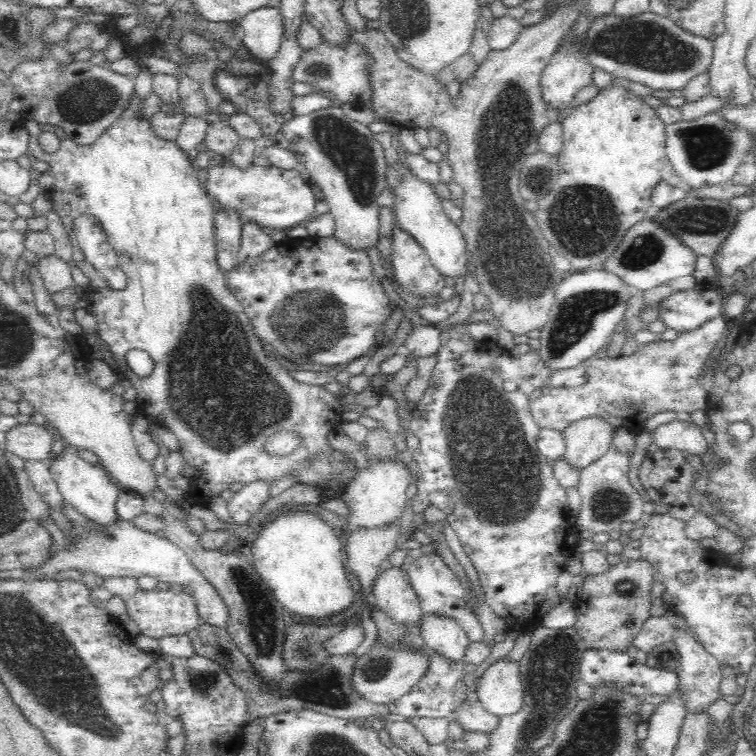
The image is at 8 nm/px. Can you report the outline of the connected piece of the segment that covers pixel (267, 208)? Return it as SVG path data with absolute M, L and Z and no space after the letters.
M220 162L215 165L209 165L200 174L201 187L205 189L208 198L214 202L214 205L233 206L239 208L244 220L255 220L262 226L272 228L292 228L298 225L304 225L308 221L318 216L316 208L316 196L312 190L312 184L300 175L298 169L284 170L277 166L259 166L250 164L246 168L234 166L232 162Z

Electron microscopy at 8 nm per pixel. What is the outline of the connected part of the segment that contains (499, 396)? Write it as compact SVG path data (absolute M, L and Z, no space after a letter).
M465 325L456 327L449 333L441 333L441 347L437 354L437 365L431 374L428 389L422 400L414 404L412 410L413 418L410 427L413 433L420 439L420 448L413 452L416 475L410 496L412 502L410 510L414 513L423 512L431 504L429 500L430 491L445 492L454 499L455 507L450 514L451 525L460 539L461 546L471 558L471 561L474 562L482 588L486 593L488 604L492 607L492 610L499 614L509 615L510 620L513 621L512 626L519 631L540 626L542 614L560 601L555 595L556 579L566 569L566 560L573 556L580 540L576 525L571 521L572 516L567 505L566 491L556 485L554 479L552 479L552 462L539 454L537 439L541 429L537 426L531 411L528 410L528 394L533 394L536 388L552 387L554 384L564 384L564 386L570 386L570 390L572 390L584 386L588 380L590 380L590 377L588 377L584 367L578 368L578 370L566 370L566 372L558 372L558 370L548 368L542 362L534 343L525 354L513 355L509 350L500 348L496 342L475 341L469 335Z

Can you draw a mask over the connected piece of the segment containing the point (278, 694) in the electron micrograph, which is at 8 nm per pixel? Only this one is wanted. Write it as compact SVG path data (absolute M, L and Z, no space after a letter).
M201 622L187 635L192 639L197 655L210 660L213 664L218 664L218 667L230 676L234 685L245 694L246 714L240 724L240 733L243 732L244 726L256 718L276 714L278 711L294 710L294 708L309 707L340 718L360 720L362 716L385 715L389 711L388 704L372 702L357 689L354 682L354 668L358 658L354 650L348 654L330 655L328 660L318 662L312 669L288 667L278 678L268 678L258 671L258 667L250 663L247 654L240 650L228 631Z

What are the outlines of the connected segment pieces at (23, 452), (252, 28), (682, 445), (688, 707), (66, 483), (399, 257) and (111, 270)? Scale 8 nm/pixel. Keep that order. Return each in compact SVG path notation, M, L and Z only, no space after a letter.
M18 425L6 435L7 451L23 461L48 463L52 454L52 431L36 425Z
M269 4L263 6L258 10L249 12L236 23L236 26L239 28L240 35L243 38L242 46L248 49L258 60L267 61L278 54L284 30L283 16L279 8L270 6Z
M675 419L658 427L653 435L656 445L661 449L678 450L686 456L700 457L714 447L706 442L701 430L692 421L681 422Z
M675 629L672 640L675 642L679 654L674 667L680 677L678 701L682 703L682 709L686 711L686 714L706 714L708 708L720 698L718 690L720 690L719 685L724 678L720 670L721 664L705 649L703 643L696 640L690 633Z
M68 447L65 453L55 460L49 468L53 479L59 486L63 497L72 504L80 514L100 526L108 526L120 522L117 511L117 496L120 486L109 476L99 464L88 464L76 454L73 447Z
M394 226L391 247L391 262L400 292L420 298L438 296L445 287L445 275L434 266L422 246Z
M80 214L72 220L72 231L86 262L106 281L107 288L112 292L124 289L126 275L120 267L119 258L112 248L105 227L93 215Z

